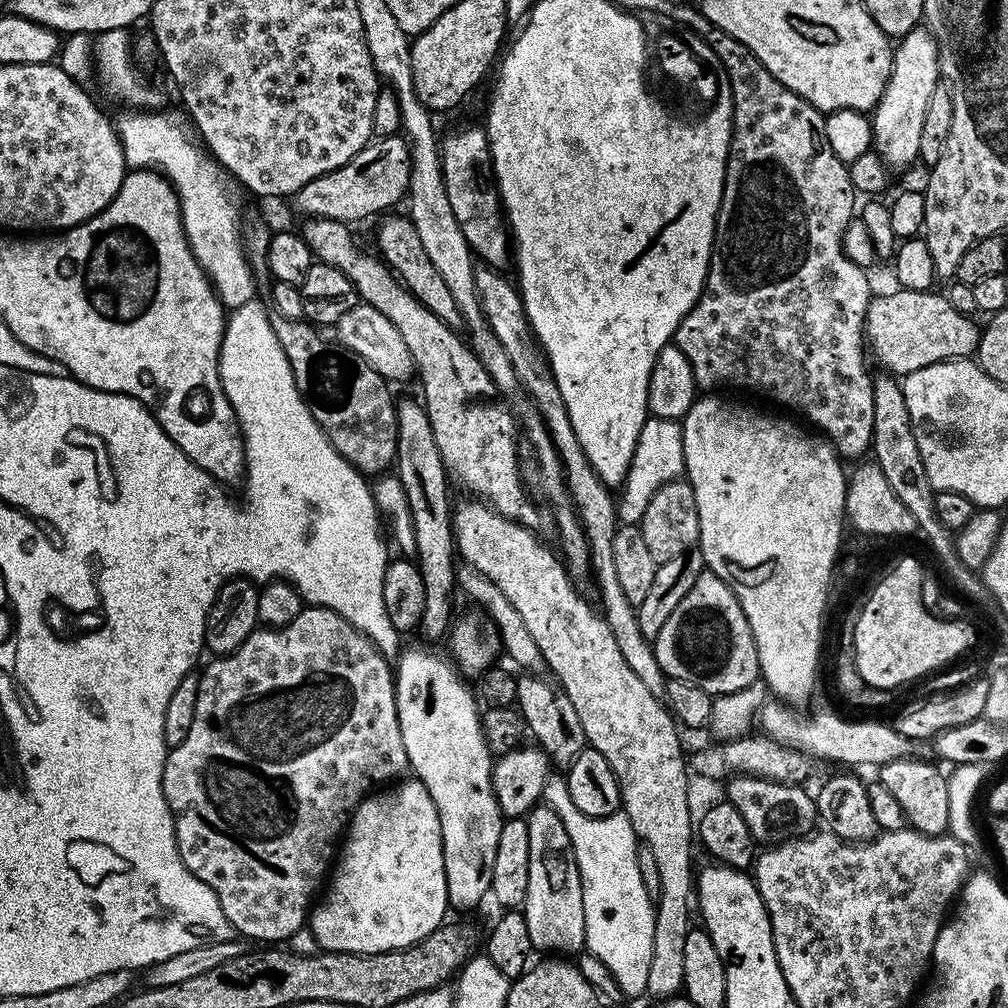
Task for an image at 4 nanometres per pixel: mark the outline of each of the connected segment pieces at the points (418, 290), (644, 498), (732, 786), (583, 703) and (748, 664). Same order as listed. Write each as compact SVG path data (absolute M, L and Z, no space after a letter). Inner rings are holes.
M387 215L386 219L378 228L376 236L378 240L377 251L393 273L402 281L404 287L415 296L416 300L422 302L424 306L438 318L442 318L447 325L458 328L463 325L463 316L458 310L454 296L446 287L446 282L438 274L434 264L427 257L426 250L423 249L417 228L412 220L407 216Z
M649 418L638 434L636 449L622 485L624 493L618 496L620 524L639 524L650 498L671 480L681 479L684 471L684 430L675 420Z
M735 775L727 781L727 803L734 806L746 818L746 826L750 826L752 839L764 846L777 843L776 837L776 808L788 812L784 816L784 824L792 834L808 834L817 827L816 801L813 793L807 792L807 787L798 784L783 784L777 780L763 780L757 776Z
M468 498L465 504L455 505L452 531L455 533L455 551L459 559L486 574L486 578L490 578L490 582L494 582L494 586L498 586L498 590L510 598L510 606L514 606L522 622L526 622L526 630L530 638L534 638L547 671L553 672L551 675L570 698L574 710L578 710L578 722L582 722L585 741L598 750L606 762L610 762L620 783L622 810L630 818L637 841L650 846L654 854L660 895L654 904L654 946L650 950L650 971L646 974L644 991L649 997L657 996L657 1001L663 1002L683 989L686 934L690 934L694 927L694 816L692 820L692 808L688 805L690 772L686 767L686 752L680 749L677 721L662 703L661 697L650 694L642 678L638 678L638 674L626 666L626 658L622 658L622 650L618 650L618 642L614 642L614 634L603 615L576 593L565 561L557 553L556 557L540 541L543 539L537 533L498 514L476 498Z
M705 570L690 586L690 594L678 602L674 614L666 618L666 626L662 626L662 634L654 641L658 666L665 677L673 680L685 680L702 690L706 690L709 696L715 698L734 694L746 686L757 683L760 676L760 663L758 662L758 650L754 642L754 634L750 630L750 622L746 622L746 614L738 602L736 595L714 573Z

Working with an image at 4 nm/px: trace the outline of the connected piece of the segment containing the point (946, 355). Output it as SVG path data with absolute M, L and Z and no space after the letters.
M900 288L895 291L888 292L885 296L873 295L872 301L868 304L866 344L871 355L873 352L877 362L884 367L881 369L887 370L897 378L903 378L914 370L922 370L926 366L937 364L943 360L971 357L979 349L981 325L979 323L976 325L969 313L959 312L947 295L939 296L936 290L919 292L909 288Z

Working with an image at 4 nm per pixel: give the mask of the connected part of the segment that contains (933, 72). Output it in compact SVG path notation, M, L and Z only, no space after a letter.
M918 26L899 37L892 54L892 73L888 85L870 116L874 151L885 165L908 164L919 157L926 106L930 106L930 98L934 98L934 90L941 80L940 51L927 27Z

